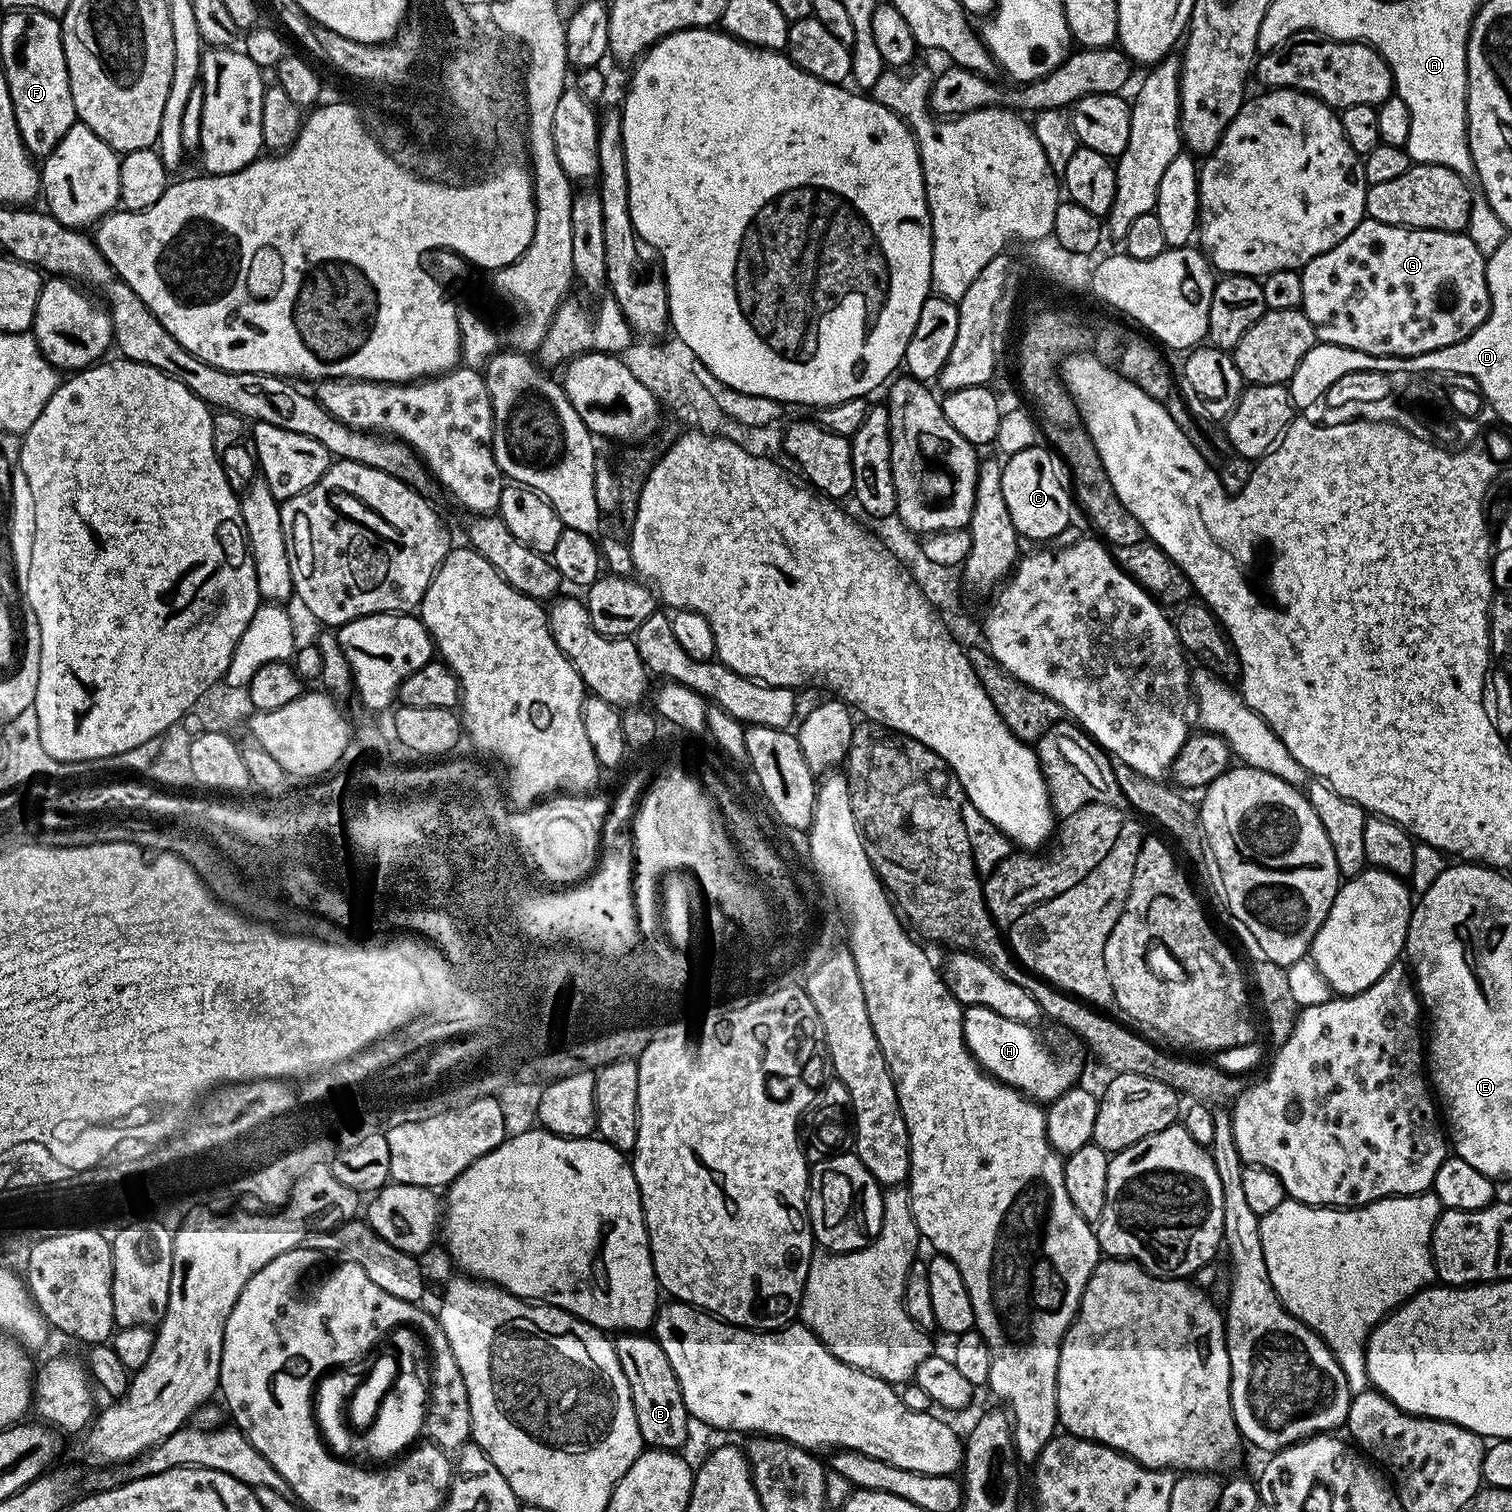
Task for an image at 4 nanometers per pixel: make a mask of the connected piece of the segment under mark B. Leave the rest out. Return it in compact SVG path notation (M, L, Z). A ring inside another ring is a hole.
M639 1332L617 1335L614 1343L618 1366L622 1366L622 1374L626 1374L630 1398L634 1402L634 1418L638 1418L638 1430L645 1445L652 1450L680 1450L688 1440L690 1417L666 1350L662 1350L655 1335Z

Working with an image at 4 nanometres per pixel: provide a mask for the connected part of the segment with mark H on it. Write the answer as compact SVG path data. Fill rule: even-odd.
M964 1008L964 1037L980 1067L995 1080L1017 1088L1029 1100L1051 1102L1069 1092L1079 1081L1076 1079L1080 1076L1080 1064L1064 1056L1055 1056L1040 1041L1036 1030L1031 1024L1002 1018L1002 1014L994 1014L989 1008Z

